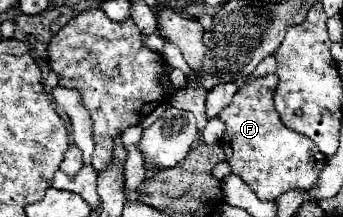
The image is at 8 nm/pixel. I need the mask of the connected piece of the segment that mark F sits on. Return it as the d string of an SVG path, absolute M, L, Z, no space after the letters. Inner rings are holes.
M276 73L248 79L236 91L232 103L218 113L218 117L224 121L220 147L226 153L226 163L230 165L232 173L244 179L260 201L276 201L276 197L288 189L308 189L310 185L316 185L318 175L326 165L326 157L312 139L288 129L280 121L280 115L274 107L276 85Z

